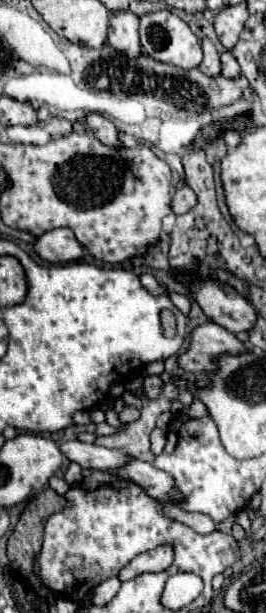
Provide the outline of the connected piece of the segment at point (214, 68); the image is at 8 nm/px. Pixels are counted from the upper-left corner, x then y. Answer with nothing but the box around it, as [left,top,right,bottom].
[199,38,221,76]

